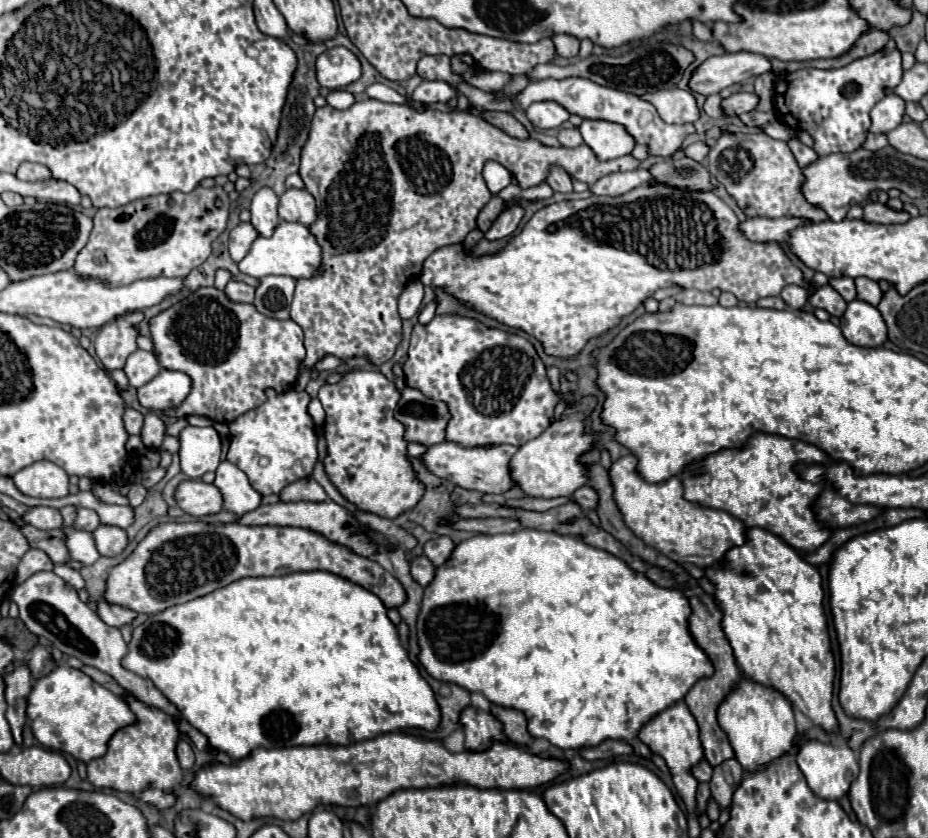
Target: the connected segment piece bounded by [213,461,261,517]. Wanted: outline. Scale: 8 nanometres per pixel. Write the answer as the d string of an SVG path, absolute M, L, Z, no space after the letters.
M223 461L215 471L215 487L223 493L223 507L235 515L245 515L261 505L261 493L255 491L247 475L233 463Z

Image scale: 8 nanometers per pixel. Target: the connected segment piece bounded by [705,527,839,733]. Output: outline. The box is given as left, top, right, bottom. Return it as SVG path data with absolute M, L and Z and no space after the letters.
M753 527L747 531L749 541L743 547L733 547L725 559L729 565L725 569L707 569L707 579L717 589L717 599L723 603L723 631L733 647L735 659L743 673L761 683L779 691L789 703L811 719L813 725L821 727L827 733L839 731L839 721L833 713L833 679L835 679L835 657L831 653L831 641L827 633L827 617L823 611L823 581L819 571L803 561L795 549L791 549L781 537Z

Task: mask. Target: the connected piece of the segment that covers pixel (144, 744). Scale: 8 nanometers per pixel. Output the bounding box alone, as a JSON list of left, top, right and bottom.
[87,697,183,811]

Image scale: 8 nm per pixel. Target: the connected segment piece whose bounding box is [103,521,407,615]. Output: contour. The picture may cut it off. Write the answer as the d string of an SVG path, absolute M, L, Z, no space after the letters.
M193 521L193 523L161 523L153 527L147 537L135 547L135 551L115 565L109 571L107 583L105 583L105 593L103 599L111 605L121 605L127 609L133 609L137 613L147 613L155 615L161 613L173 605L187 603L191 599L197 599L201 595L209 595L215 589L221 589L237 579L243 577L267 577L267 575L287 575L295 571L329 571L335 575L341 575L367 591L375 593L385 607L401 607L407 601L407 593L403 585L387 573L379 563L355 555L353 551L327 541L323 535L313 533L309 529L301 527L247 527L241 523L203 523L203 521Z

